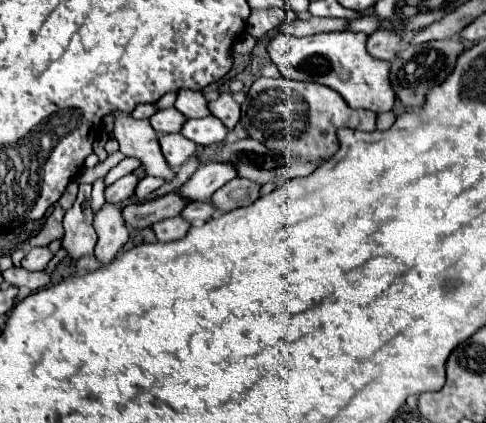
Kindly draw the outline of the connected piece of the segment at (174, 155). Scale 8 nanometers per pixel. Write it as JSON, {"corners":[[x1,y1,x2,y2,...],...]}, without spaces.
{"corners":[[166,134,166,136,160,136,158,140,170,168,178,168,180,164,184,164,188,158,196,154,196,148,198,148,194,142,190,142,182,134]]}

